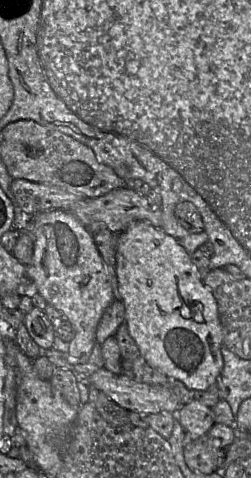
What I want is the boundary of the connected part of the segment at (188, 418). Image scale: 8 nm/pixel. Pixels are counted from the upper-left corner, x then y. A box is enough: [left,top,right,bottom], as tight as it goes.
[176,399,215,437]

